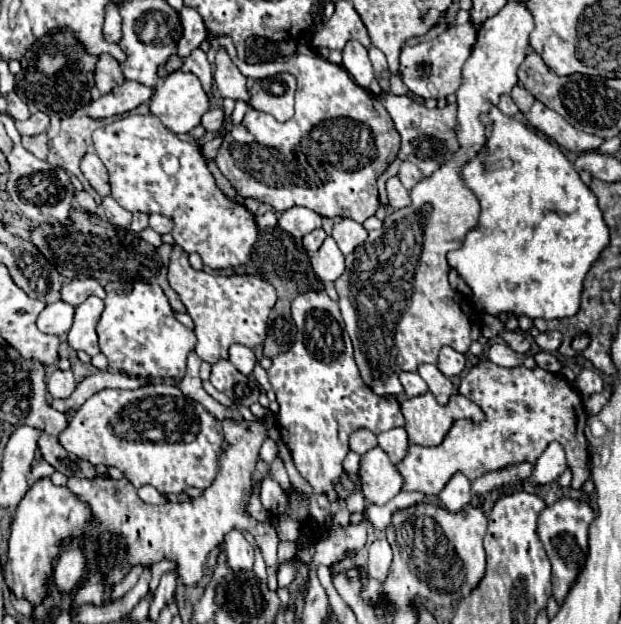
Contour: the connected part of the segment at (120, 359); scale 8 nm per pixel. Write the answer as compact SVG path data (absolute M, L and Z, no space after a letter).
M109 282L105 284L105 310L97 324L99 336L99 350L107 356L109 368L115 372L123 372L131 378L161 378L161 380L181 380L185 376L187 354L195 348L197 340L193 330L185 328L177 318L175 312L159 288L159 284L147 282Z

